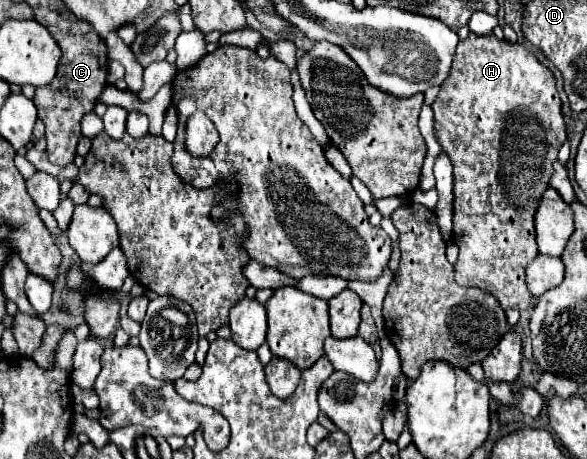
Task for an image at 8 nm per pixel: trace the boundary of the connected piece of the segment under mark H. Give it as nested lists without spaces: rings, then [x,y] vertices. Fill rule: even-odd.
[[[470,34],[466,40],[462,40],[456,48],[454,62],[450,68],[448,78],[440,86],[440,94],[432,104],[434,116],[436,116],[436,136],[444,148],[444,152],[450,156],[454,164],[454,242],[460,248],[460,256],[454,264],[456,270],[456,282],[460,286],[474,286],[482,288],[498,298],[504,310],[514,308],[514,310],[532,310],[536,306],[536,298],[532,292],[528,292],[526,284],[526,268],[528,264],[538,256],[536,248],[536,228],[534,228],[534,216],[536,216],[536,204],[540,202],[540,196],[546,192],[550,186],[548,180],[552,178],[552,164],[558,160],[558,150],[566,142],[566,122],[562,116],[562,102],[560,94],[556,90],[556,78],[554,74],[538,62],[538,58],[526,50],[522,44],[510,44],[508,40],[498,40],[494,34],[490,36],[478,36]]]

